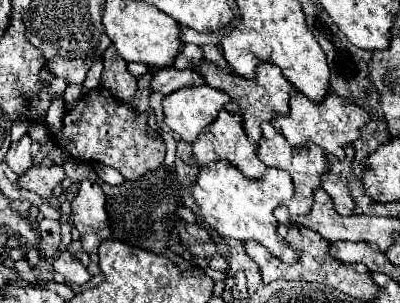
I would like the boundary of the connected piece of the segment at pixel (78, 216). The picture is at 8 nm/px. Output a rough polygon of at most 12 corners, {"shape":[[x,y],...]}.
{"shape":[[81,182],[71,202],[71,222],[85,252],[109,240],[105,194]]}

